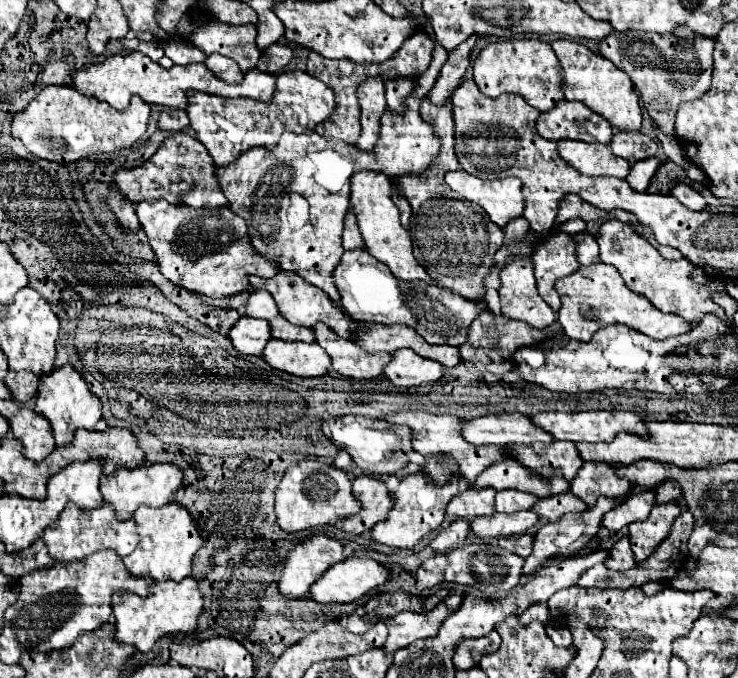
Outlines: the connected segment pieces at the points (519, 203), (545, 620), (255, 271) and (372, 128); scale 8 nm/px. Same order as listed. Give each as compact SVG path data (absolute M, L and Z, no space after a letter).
M459 169L449 171L445 175L445 181L453 191L461 195L461 199L475 201L477 205L481 205L489 219L499 227L505 227L511 219L523 215L525 209L525 197L521 193L523 183L517 177L483 181Z
M545 601L537 603L537 605L531 605L529 609L525 609L525 613L519 617L519 625L527 627L531 625L533 621L539 621L543 625L549 625L551 623L551 615L549 615L549 607Z
M153 199L137 203L135 211L145 235L149 237L161 273L177 287L219 299L247 289L249 275L269 279L279 271L273 261L265 261L253 253L245 219L237 217L229 207L193 209Z
M369 77L365 83L357 87L357 99L361 109L361 137L359 137L359 147L361 149L371 149L371 145L377 139L379 133L379 115L385 111L387 101L385 101L385 87L381 77Z

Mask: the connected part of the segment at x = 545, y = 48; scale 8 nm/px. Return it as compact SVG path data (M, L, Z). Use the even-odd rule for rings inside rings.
M509 39L487 45L473 65L473 79L487 97L519 93L527 103L541 111L553 109L553 105L563 99L561 75L557 73L557 57L551 45L539 39Z

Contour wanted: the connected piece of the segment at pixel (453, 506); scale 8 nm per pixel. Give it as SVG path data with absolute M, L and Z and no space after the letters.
M475 489L461 491L457 497L451 499L447 507L447 515L457 521L457 519L473 519L479 515L493 515L495 513L495 503L493 503L495 491L485 489L485 493L477 493Z

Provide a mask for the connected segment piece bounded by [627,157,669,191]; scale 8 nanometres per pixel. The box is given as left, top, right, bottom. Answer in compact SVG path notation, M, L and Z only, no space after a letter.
M651 157L645 161L639 161L631 167L631 173L627 175L627 183L635 189L635 191L647 191L651 177L657 173L657 169L661 165L665 165L669 159L667 157Z

